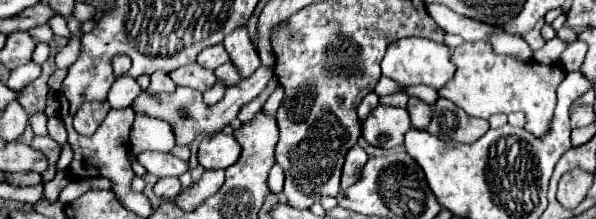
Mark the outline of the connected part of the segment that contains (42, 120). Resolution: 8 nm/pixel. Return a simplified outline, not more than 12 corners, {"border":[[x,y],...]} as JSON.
{"border":[[43,113],[31,115],[35,135],[47,135],[47,117]]}

